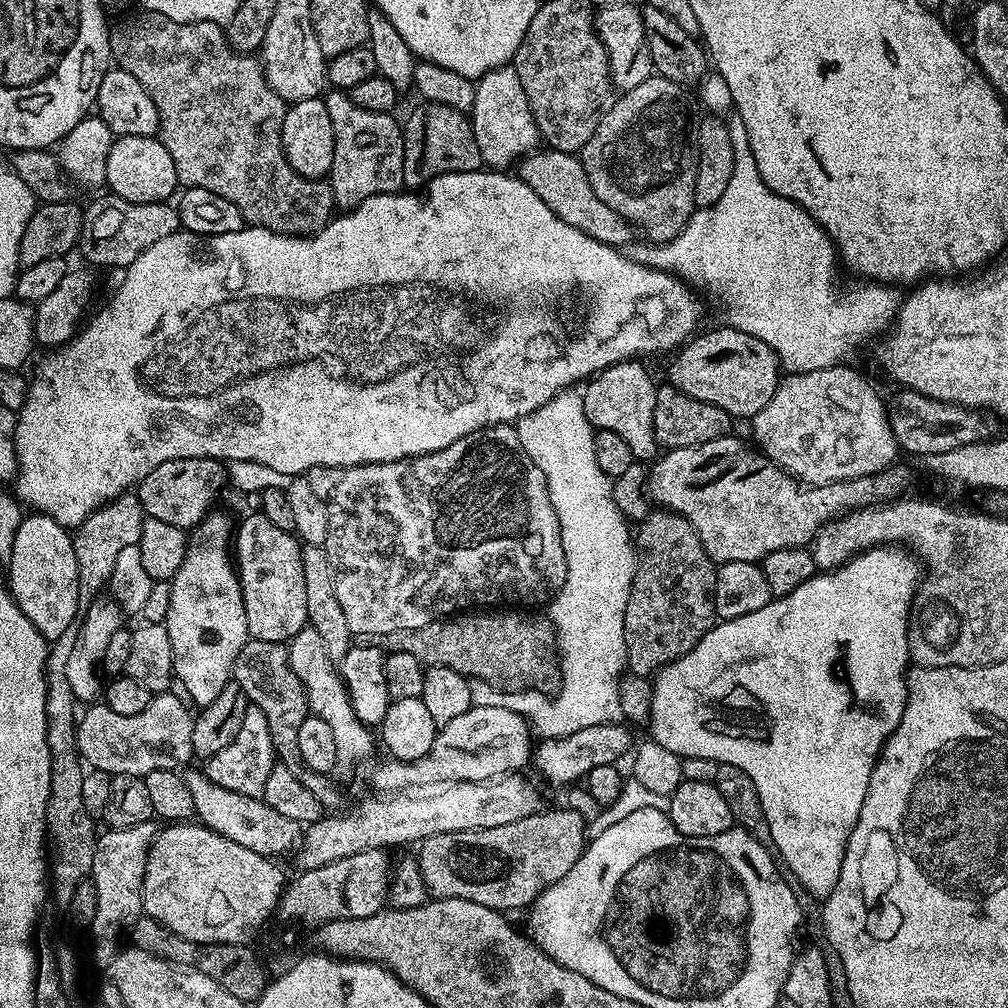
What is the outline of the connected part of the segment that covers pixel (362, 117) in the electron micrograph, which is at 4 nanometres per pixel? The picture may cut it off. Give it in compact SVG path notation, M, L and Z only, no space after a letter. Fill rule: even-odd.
M332 90L323 97L334 126L334 162L330 173L336 208L351 210L371 196L399 193L404 188L404 137L395 115L354 106L347 91Z

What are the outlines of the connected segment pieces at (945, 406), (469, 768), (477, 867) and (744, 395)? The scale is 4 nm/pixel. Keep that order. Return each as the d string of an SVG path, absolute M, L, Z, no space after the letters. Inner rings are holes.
M900 390L900 393L887 405L887 412L897 445L903 451L905 448L916 456L933 458L944 451L965 446L966 443L978 443L985 435L983 422L972 413L975 411L969 410L962 404L935 400L921 392Z
M490 702L481 708L472 707L466 714L458 714L454 722L446 722L437 731L434 746L427 759L436 763L441 777L454 780L483 780L491 782L503 778L513 770L520 770L534 756L534 740L530 725L520 712L506 710L499 703Z
M552 808L541 810L530 814L526 818L518 818L518 822L506 822L506 826L490 826L486 830L466 830L465 832L451 832L450 834L438 834L430 839L423 841L419 845L420 853L418 859L420 869L422 870L422 878L426 878L426 886L429 893L436 898L466 898L470 902L478 902L478 906L486 906L493 908L495 912L505 914L511 913L511 908L524 908L536 903L537 898L548 889L554 882L558 882L562 878L566 878L566 874L570 874L570 866L574 866L574 862L578 862L578 858L583 854L586 847L586 835L584 836L584 828L586 832L586 820L584 824L584 816L580 812L575 812L572 808Z
M731 326L695 335L678 351L670 366L669 383L699 401L726 410L733 418L752 419L770 402L782 378L782 368L772 347Z

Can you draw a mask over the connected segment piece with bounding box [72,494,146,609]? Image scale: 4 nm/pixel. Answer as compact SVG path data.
M125 494L102 505L86 522L75 529L72 536L74 558L78 558L78 594L81 609L88 608L105 591L112 579L114 561L126 546L139 544L142 534L142 522L145 519L142 502L134 494Z

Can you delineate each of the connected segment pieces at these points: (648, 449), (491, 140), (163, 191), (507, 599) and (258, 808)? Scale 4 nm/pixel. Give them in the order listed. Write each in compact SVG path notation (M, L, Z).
M633 358L603 368L583 385L582 395L586 418L592 423L593 429L614 430L614 434L621 435L626 446L630 446L632 457L640 462L648 462L658 452L654 434L654 402L658 384L657 381L652 381L651 374L640 362Z
M505 66L495 68L485 76L475 81L476 93L474 94L474 106L470 110L470 119L474 138L478 138L478 150L482 150L482 158L485 165L492 170L508 170L517 163L518 158L523 158L533 151L538 144L536 120L532 117L532 107L522 90L522 82L518 82L518 74L515 68Z
M156 136L115 137L106 158L106 188L111 195L126 202L162 204L171 201L177 195L178 181L170 150L166 150Z
M492 424L488 428L482 428L478 432L472 432L469 436L458 438L458 442L454 442L442 450L431 452L425 456L414 456L406 460L395 460L389 464L355 464L349 468L327 468L326 466L318 466L317 468L311 468L310 471L306 473L306 478L310 482L310 486L314 486L314 494L318 494L318 498L322 498L322 502L326 506L328 533L326 534L326 542L322 547L326 550L326 554L330 558L330 570L334 574L334 594L338 594L338 602L342 605L342 614L346 614L346 626L350 626L353 637L374 638L378 634L394 634L394 630L418 630L418 626L426 626L426 622L443 620L453 614L459 613L461 610L472 610L477 606L547 605L552 597L559 592L562 582L566 582L566 570L568 569L566 566L566 554L562 546L562 538L560 537L558 514L554 514L554 506L550 502L548 480L542 474L542 470L538 470L538 466L534 466L530 454L526 454L526 450L522 446L522 442L518 438L516 429L512 424Z
M185 771L183 773L186 786L190 786L190 794L194 797L196 816L199 823L211 832L230 838L230 842L238 842L238 846L253 848L258 854L269 858L280 858L287 848L292 849L302 836L302 826L294 818L286 818L286 814L278 814L274 806L270 806L255 796L234 794L234 790L226 790L226 786L218 786L210 782L203 771Z

